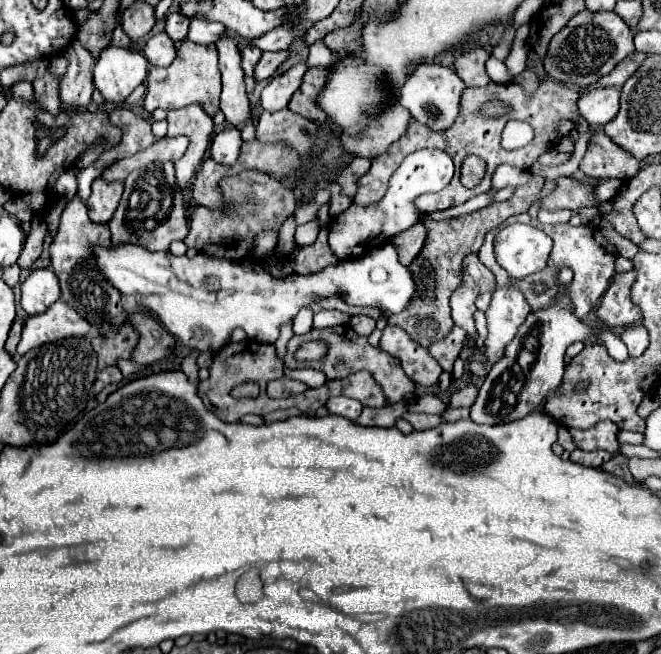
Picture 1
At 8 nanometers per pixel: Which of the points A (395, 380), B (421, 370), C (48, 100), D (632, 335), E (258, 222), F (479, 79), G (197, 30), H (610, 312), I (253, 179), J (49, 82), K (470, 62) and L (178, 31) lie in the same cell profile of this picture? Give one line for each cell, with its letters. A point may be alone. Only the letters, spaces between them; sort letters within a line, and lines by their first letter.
A
B
C J
D
E I
F K
G
H
L

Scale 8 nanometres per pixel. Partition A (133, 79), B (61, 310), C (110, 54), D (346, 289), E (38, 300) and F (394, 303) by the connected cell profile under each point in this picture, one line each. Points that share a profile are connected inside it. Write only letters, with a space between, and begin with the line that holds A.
A C
B
D F
E

